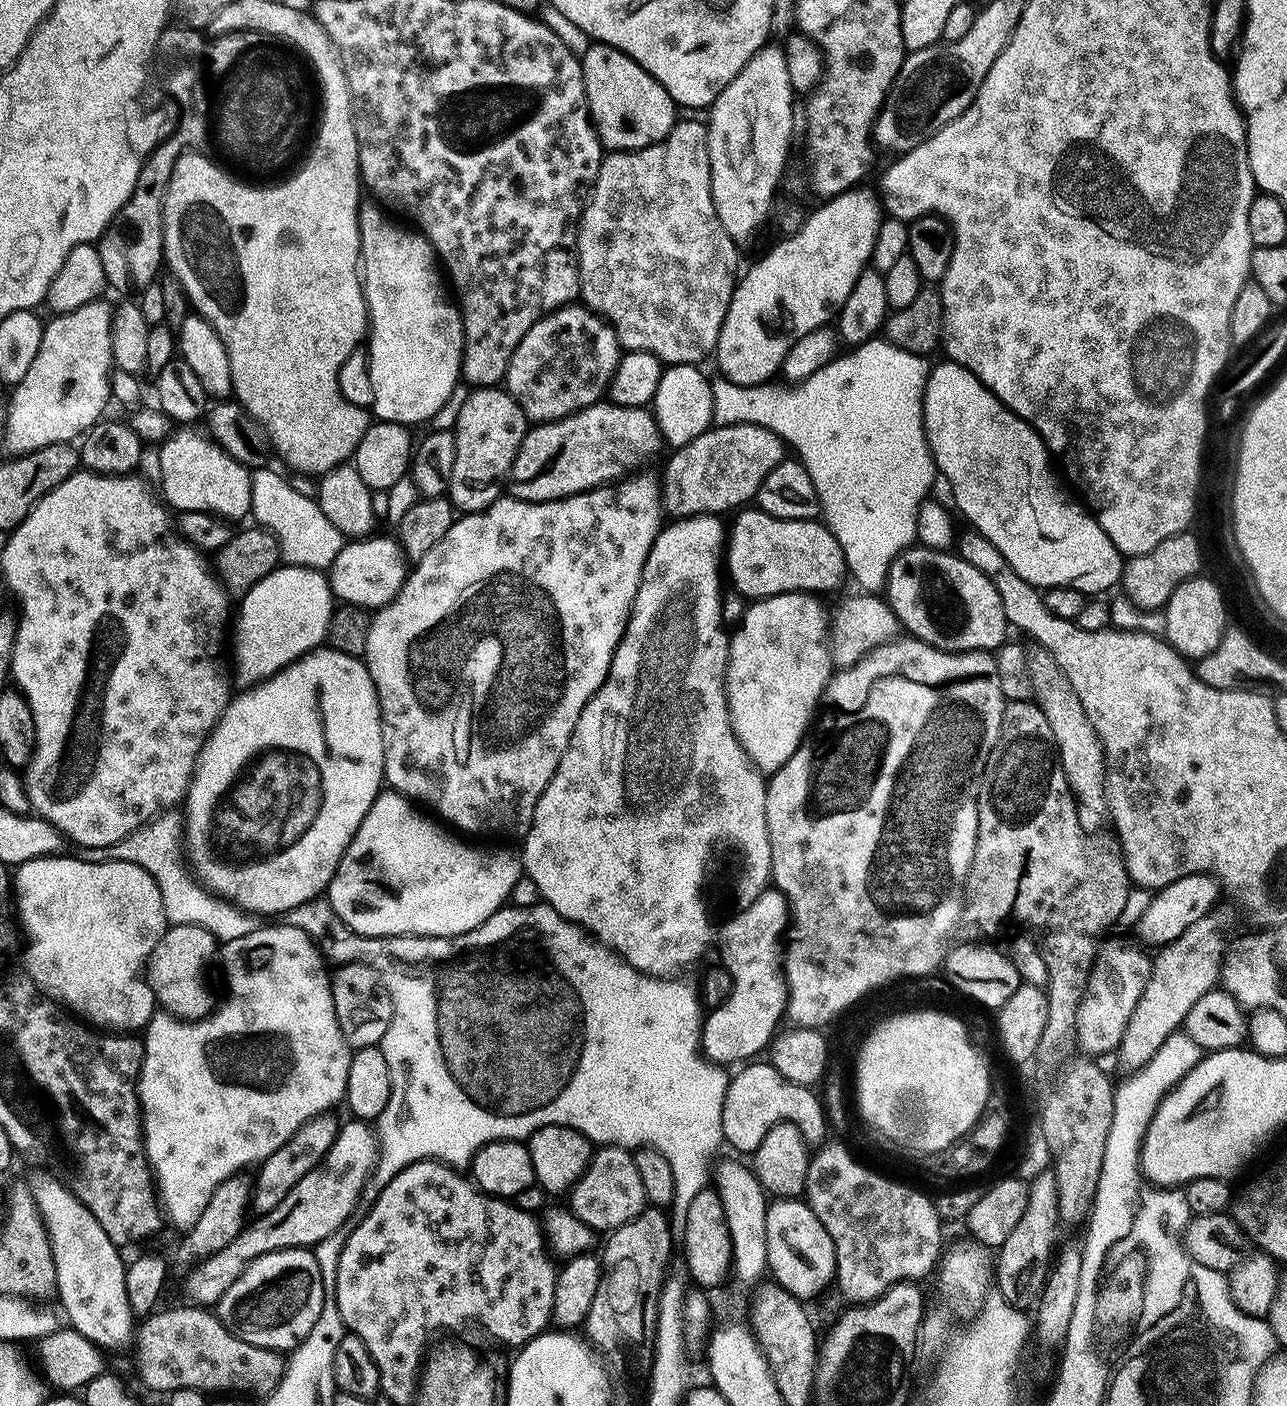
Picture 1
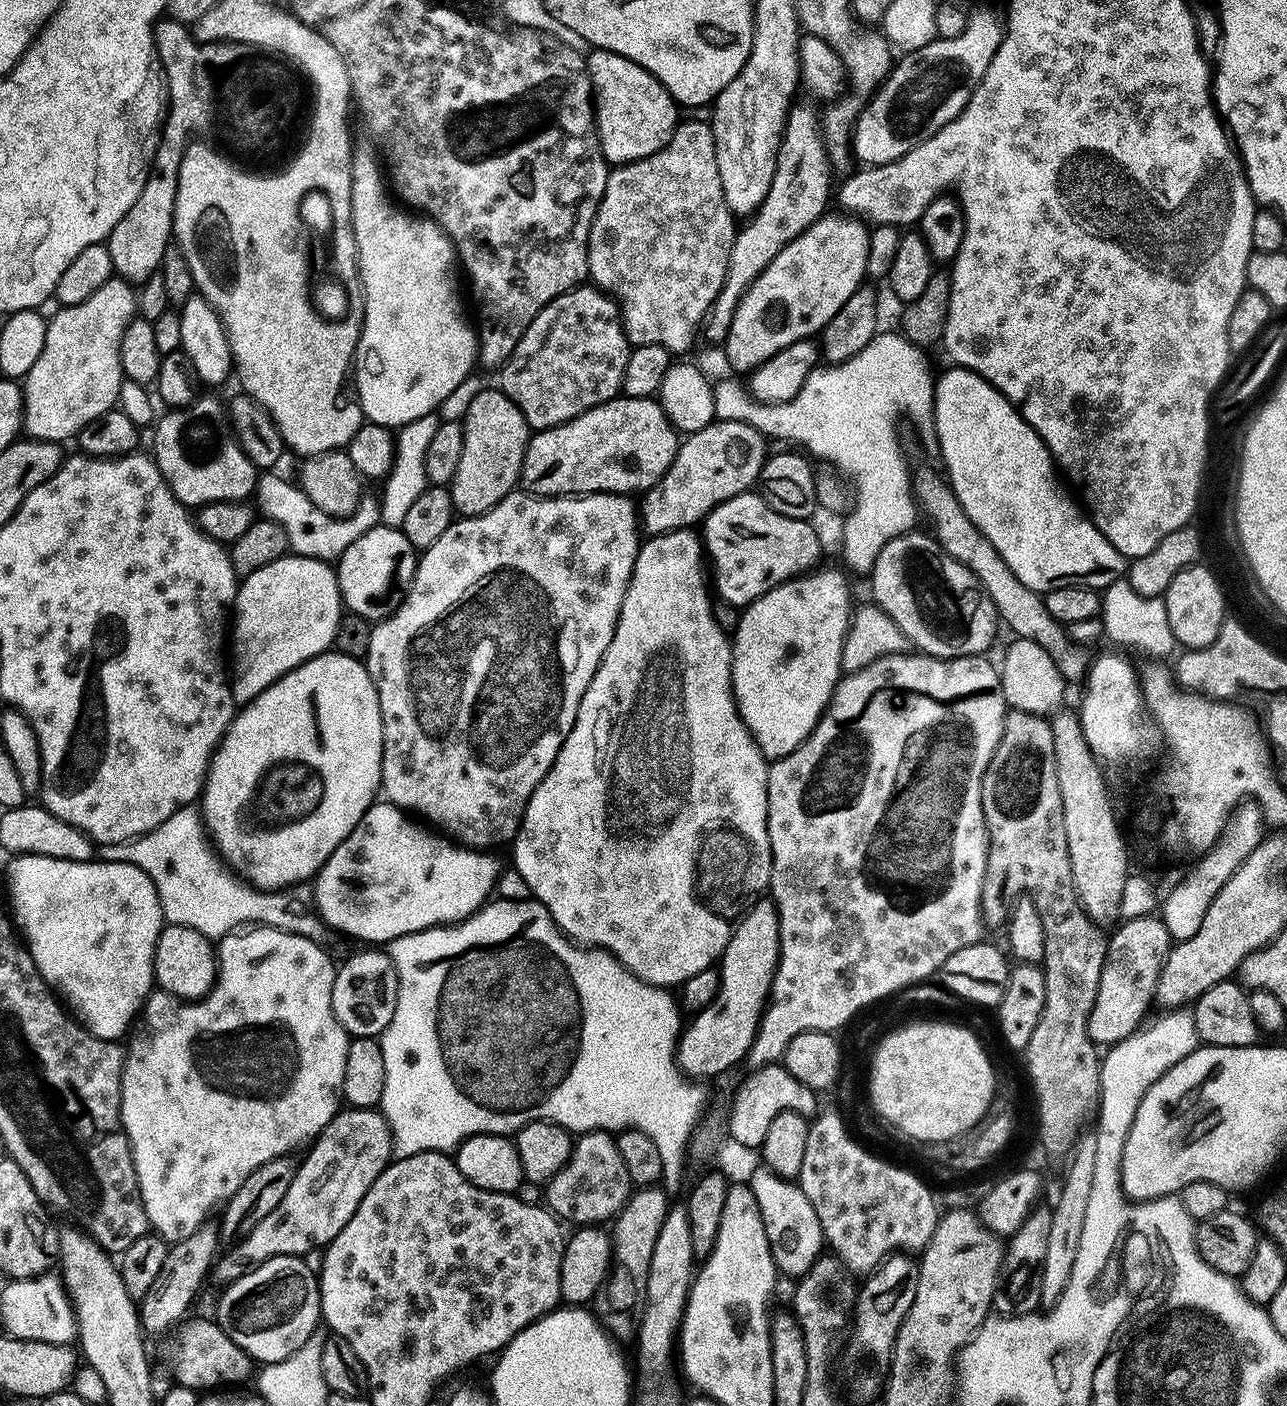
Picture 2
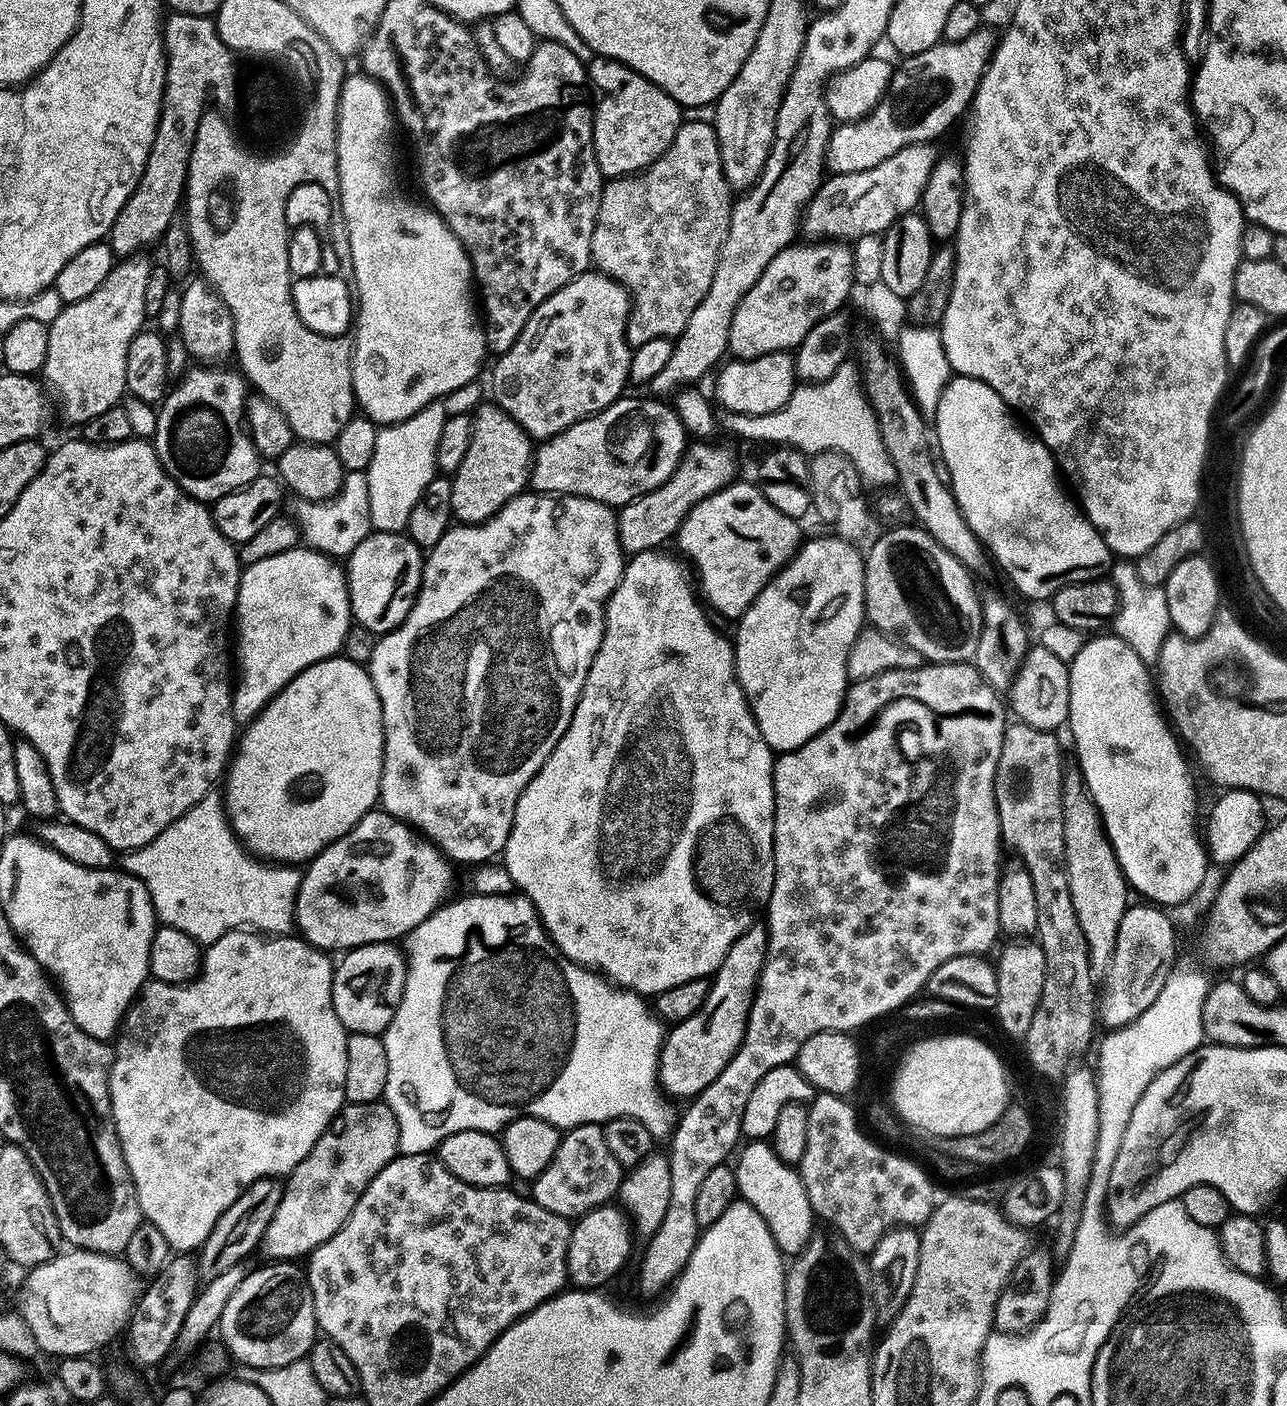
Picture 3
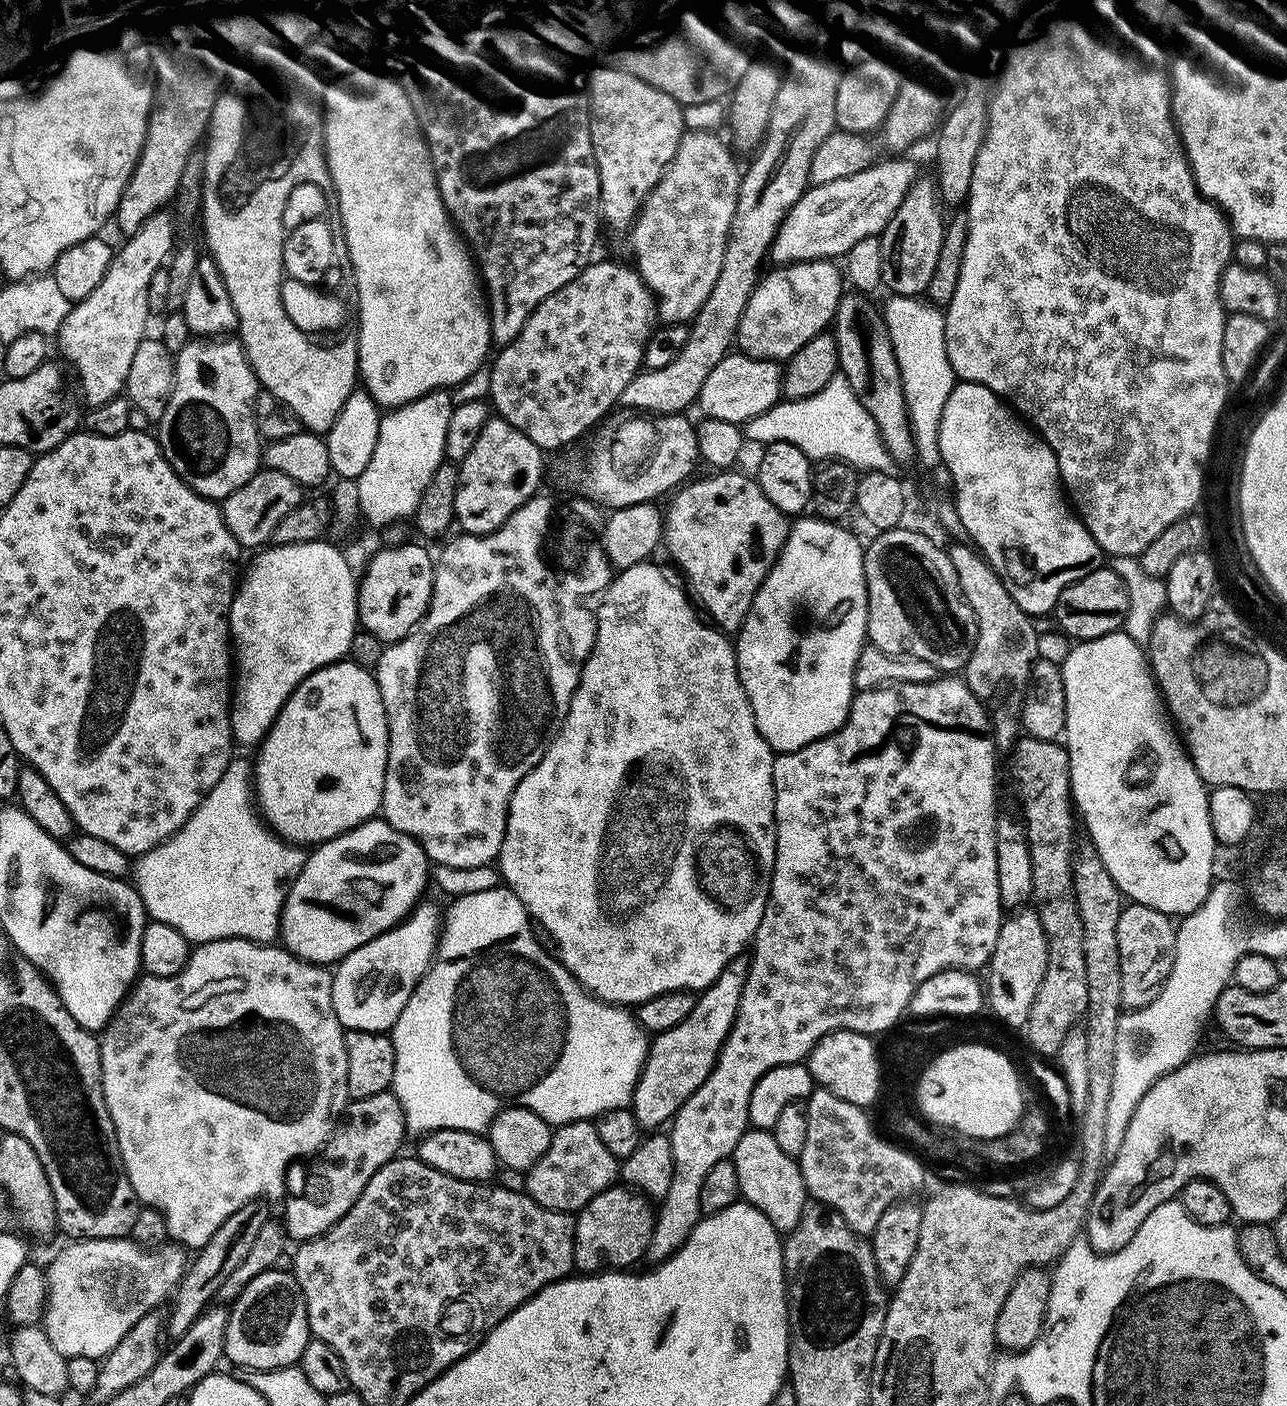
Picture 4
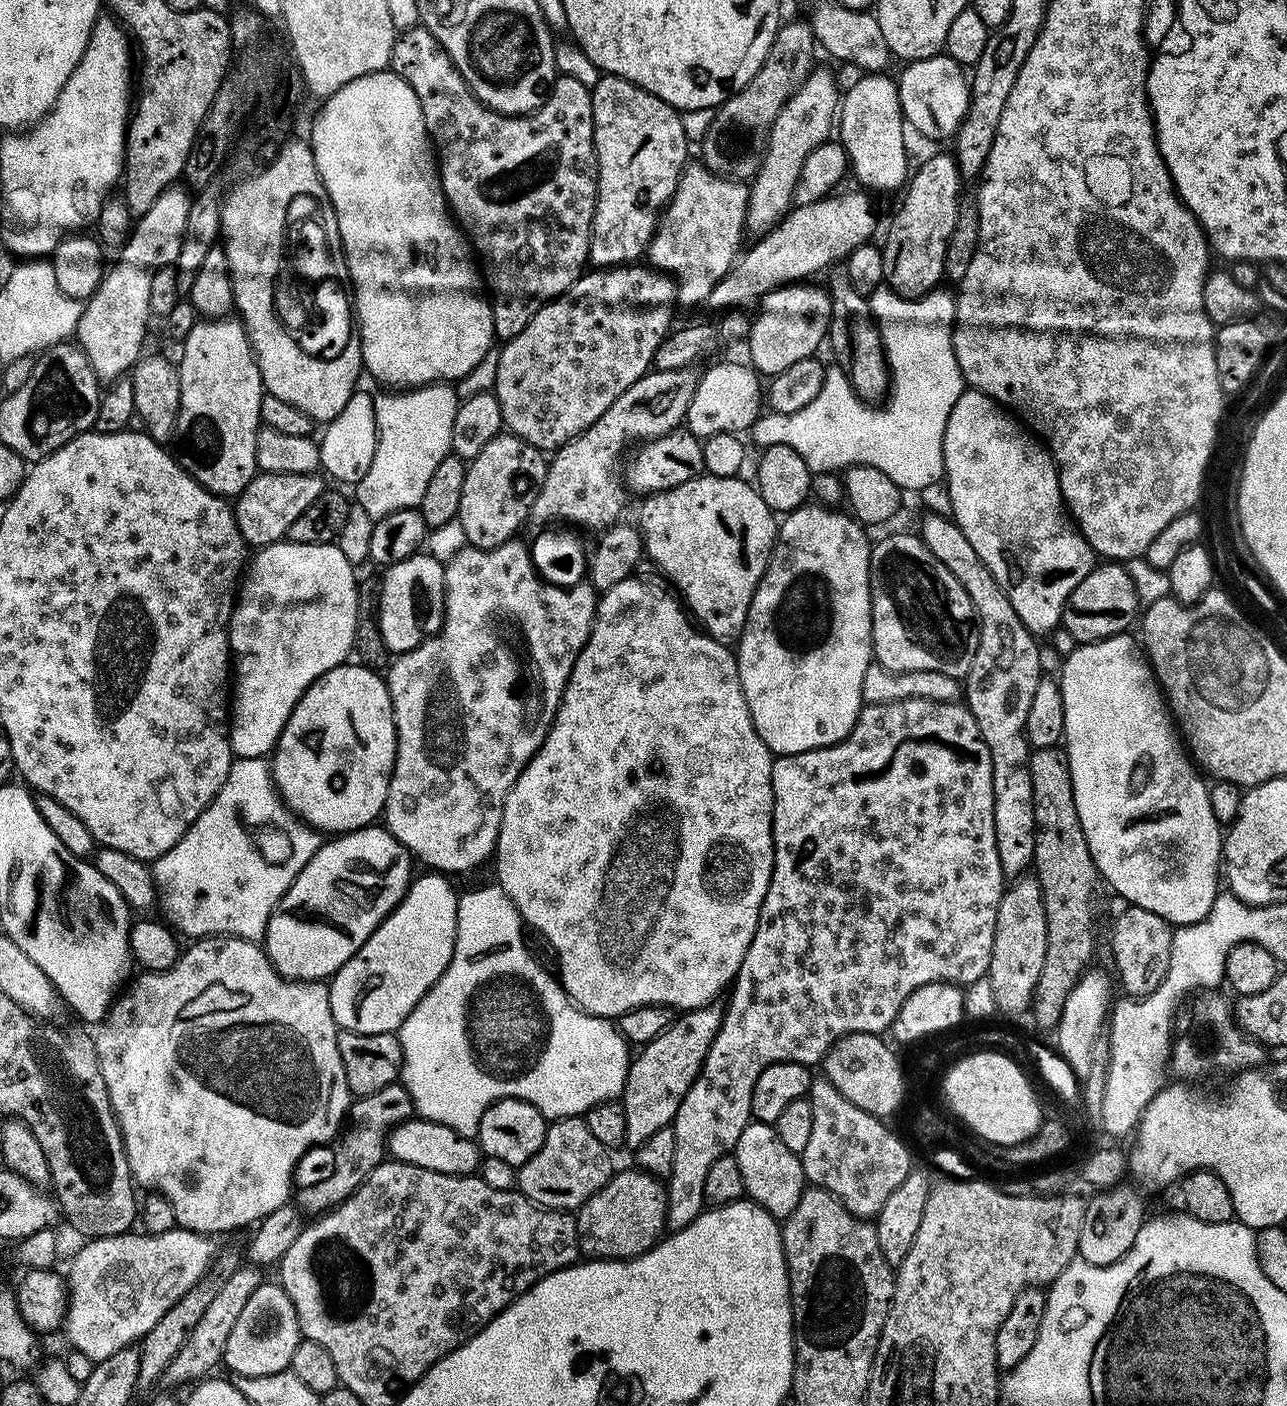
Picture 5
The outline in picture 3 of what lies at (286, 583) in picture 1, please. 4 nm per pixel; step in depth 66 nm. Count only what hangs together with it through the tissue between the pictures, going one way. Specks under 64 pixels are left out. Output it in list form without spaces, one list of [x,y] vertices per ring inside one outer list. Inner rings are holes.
[[[297,546],[286,550],[286,554],[274,554],[274,558],[262,558],[262,562],[249,564],[241,571],[240,585],[238,586],[238,594],[236,595],[236,611],[234,613],[234,676],[238,683],[232,690],[232,713],[237,725],[247,726],[299,672],[306,670],[310,666],[314,666],[318,662],[329,660],[330,657],[337,655],[343,649],[344,639],[350,625],[353,623],[353,619],[352,607],[348,601],[346,572],[341,565],[339,568],[336,564],[339,563],[331,556],[326,556],[322,552],[313,552],[307,546]]]

